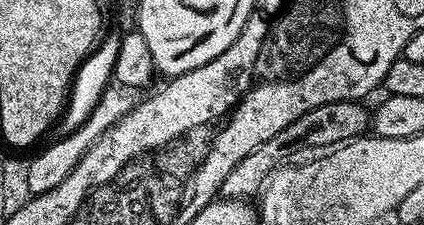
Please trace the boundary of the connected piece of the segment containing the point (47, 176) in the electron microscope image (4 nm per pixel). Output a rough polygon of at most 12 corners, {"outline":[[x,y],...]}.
{"outline":[[111,84],[83,124],[27,166],[27,194],[44,194],[140,101]]}

